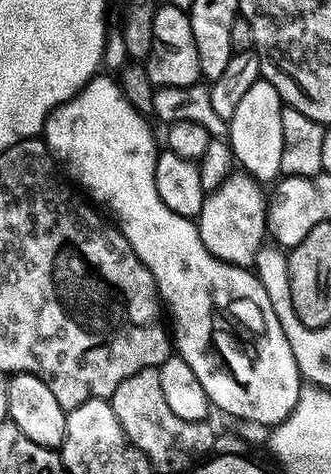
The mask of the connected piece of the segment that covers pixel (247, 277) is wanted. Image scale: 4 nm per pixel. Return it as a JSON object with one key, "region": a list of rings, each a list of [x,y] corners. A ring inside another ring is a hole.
{"region":[[[107,74],[92,76],[90,82],[80,89],[71,100],[57,105],[48,113],[43,128],[47,132],[47,140],[51,140],[51,148],[55,148],[55,152],[59,152],[59,156],[63,156],[63,160],[67,160],[67,165],[71,167],[72,172],[75,172],[75,176],[79,176],[79,180],[83,180],[83,184],[87,184],[87,188],[91,188],[91,192],[95,192],[95,196],[99,196],[99,200],[104,200],[106,204],[111,204],[111,208],[115,208],[115,216],[119,216],[119,220],[123,220],[123,228],[127,228],[127,236],[131,236],[131,244],[135,244],[135,248],[139,248],[138,256],[143,256],[143,260],[147,260],[147,264],[151,264],[151,272],[158,276],[159,299],[165,305],[166,315],[167,312],[171,315],[169,328],[173,333],[174,351],[182,360],[189,362],[189,370],[193,370],[193,374],[197,374],[197,382],[201,382],[201,386],[205,386],[205,394],[211,400],[212,405],[218,411],[220,408],[221,411],[228,412],[229,415],[236,416],[239,420],[248,420],[251,424],[267,424],[266,426],[280,424],[293,410],[295,400],[299,396],[301,377],[297,362],[293,358],[293,350],[289,350],[289,338],[285,338],[285,334],[279,329],[277,314],[273,314],[273,306],[269,306],[269,294],[265,294],[265,286],[261,286],[254,271],[218,260],[205,246],[196,221],[181,214],[173,214],[173,210],[169,210],[169,206],[165,206],[165,202],[161,202],[155,185],[157,147],[155,148],[155,136],[151,133],[150,126],[147,125],[148,117],[144,113],[138,112],[127,101],[125,94],[112,77],[110,80],[109,77],[103,75]]]}

